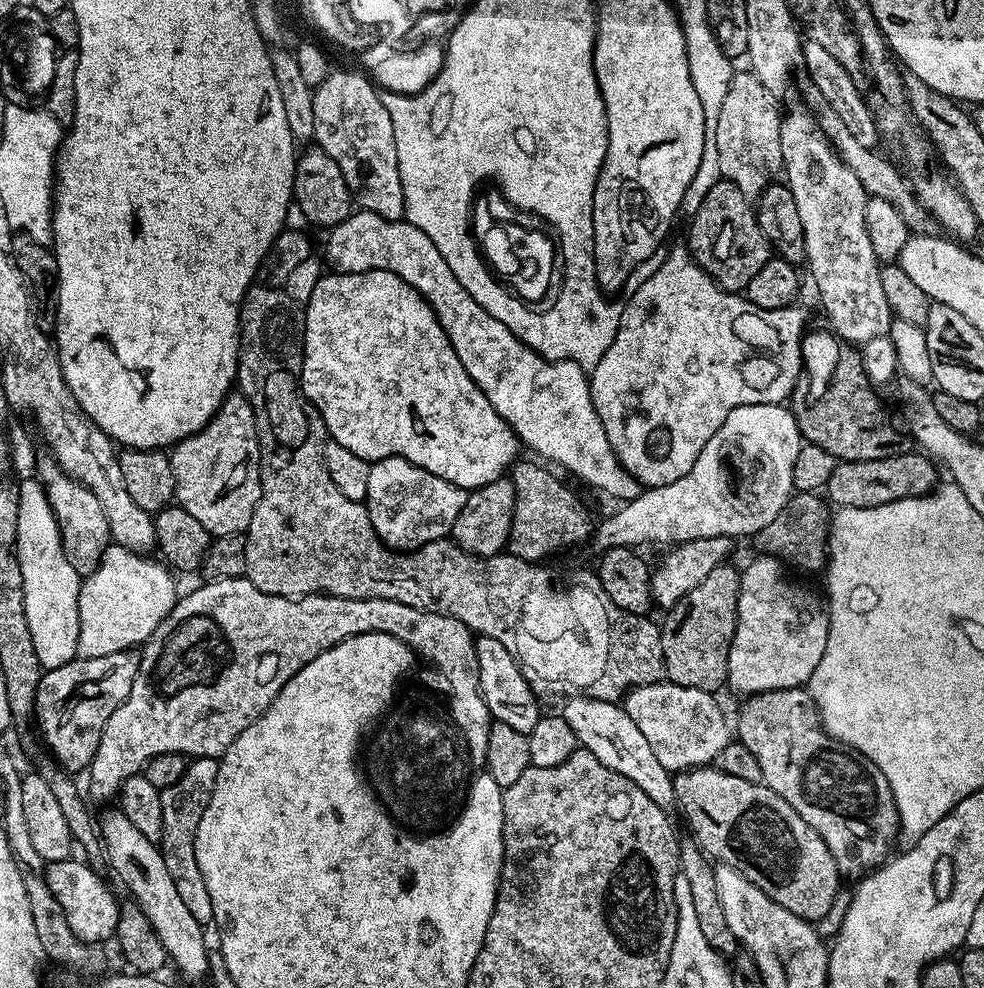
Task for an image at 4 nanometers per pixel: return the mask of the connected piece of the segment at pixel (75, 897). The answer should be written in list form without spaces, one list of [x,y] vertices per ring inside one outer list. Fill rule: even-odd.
[[[76,859],[51,861],[45,867],[44,877],[50,886],[50,894],[54,894],[54,898],[58,898],[58,906],[62,906],[62,910],[66,910],[70,930],[74,930],[74,934],[78,938],[82,938],[82,942],[103,945],[104,940],[111,941],[116,935],[121,901],[116,900],[111,886],[103,880],[105,877],[101,873],[96,872],[83,859]]]

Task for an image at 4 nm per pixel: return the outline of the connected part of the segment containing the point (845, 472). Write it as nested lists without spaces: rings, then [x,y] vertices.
[[[909,450],[901,456],[878,458],[877,460],[842,460],[834,466],[826,496],[837,509],[869,508],[886,506],[886,502],[898,502],[907,496],[922,496],[937,487],[938,468],[927,455]]]

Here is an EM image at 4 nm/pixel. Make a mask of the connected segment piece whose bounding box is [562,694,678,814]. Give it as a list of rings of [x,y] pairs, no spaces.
[[[579,694],[571,698],[573,700],[565,702],[562,715],[570,730],[574,730],[577,745],[594,754],[594,758],[598,758],[602,766],[610,766],[610,770],[622,774],[622,778],[630,778],[630,782],[634,782],[634,786],[638,786],[638,790],[642,790],[642,794],[646,794],[646,798],[650,798],[654,806],[666,813],[675,813],[678,805],[674,794],[673,773],[662,766],[662,762],[658,762],[658,757],[647,744],[642,730],[638,730],[624,707],[610,700],[591,700],[588,696]]]

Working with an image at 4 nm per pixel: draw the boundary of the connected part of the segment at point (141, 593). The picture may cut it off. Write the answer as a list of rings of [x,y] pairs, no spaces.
[[[111,543],[98,570],[83,577],[78,594],[76,655],[79,659],[103,658],[106,654],[135,649],[151,638],[154,630],[170,614],[178,599],[177,577],[167,564],[150,557]]]

